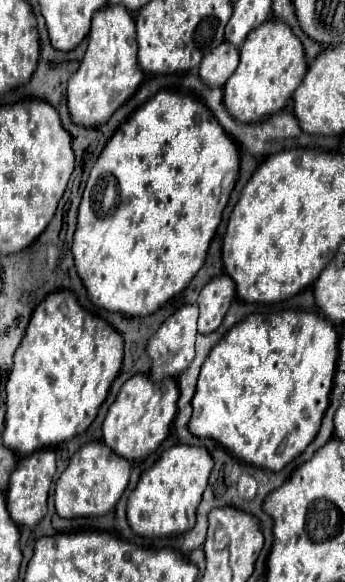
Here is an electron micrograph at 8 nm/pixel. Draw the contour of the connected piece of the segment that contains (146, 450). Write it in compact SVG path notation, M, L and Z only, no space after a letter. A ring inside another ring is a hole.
M146 375L130 377L116 401L110 405L108 415L102 425L102 439L104 443L120 457L128 461L142 461L148 457L170 433L170 425L176 415L176 401L178 401L178 385L174 379L164 379L162 383L150 381Z

